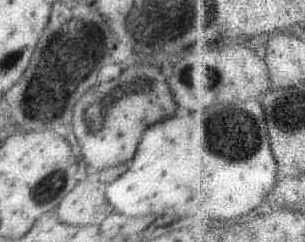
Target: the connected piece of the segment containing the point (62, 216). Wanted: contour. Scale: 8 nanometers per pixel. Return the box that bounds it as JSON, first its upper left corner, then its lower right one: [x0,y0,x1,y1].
[57,163,127,226]

